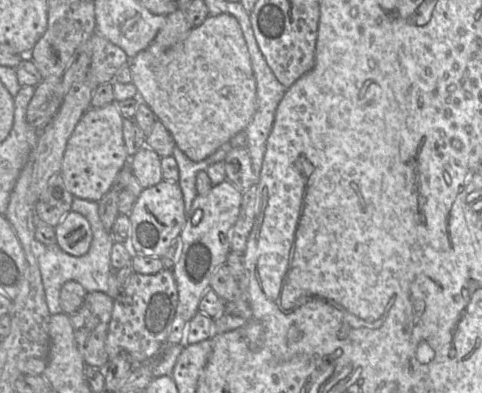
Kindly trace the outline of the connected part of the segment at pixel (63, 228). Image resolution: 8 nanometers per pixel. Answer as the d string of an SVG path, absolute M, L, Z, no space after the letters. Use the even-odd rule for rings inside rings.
M70 211L55 227L57 245L69 255L80 257L90 248L93 234L90 223L80 213Z

